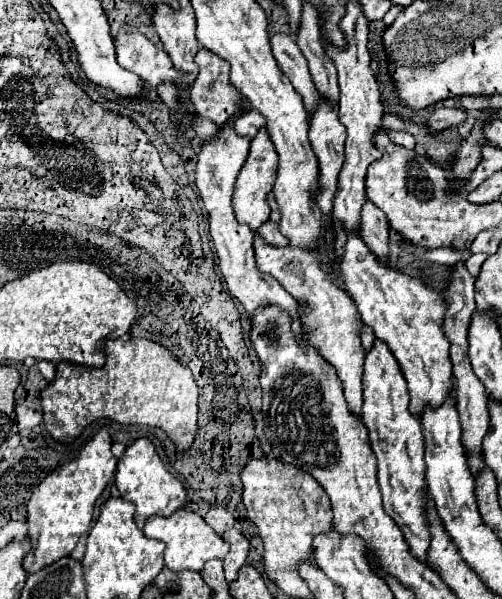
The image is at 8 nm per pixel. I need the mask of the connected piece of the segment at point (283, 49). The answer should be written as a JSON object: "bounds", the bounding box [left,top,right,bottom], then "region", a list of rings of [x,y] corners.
{"bounds":[269,33,319,113],"region":[[[273,33],[269,37],[269,41],[271,41],[273,55],[275,55],[281,71],[291,79],[293,87],[303,97],[307,111],[313,113],[315,105],[319,101],[319,93],[317,93],[317,89],[311,81],[311,75],[309,75],[309,69],[307,69],[307,59],[303,57],[303,53],[299,53],[299,47],[295,45],[291,35]]]}

